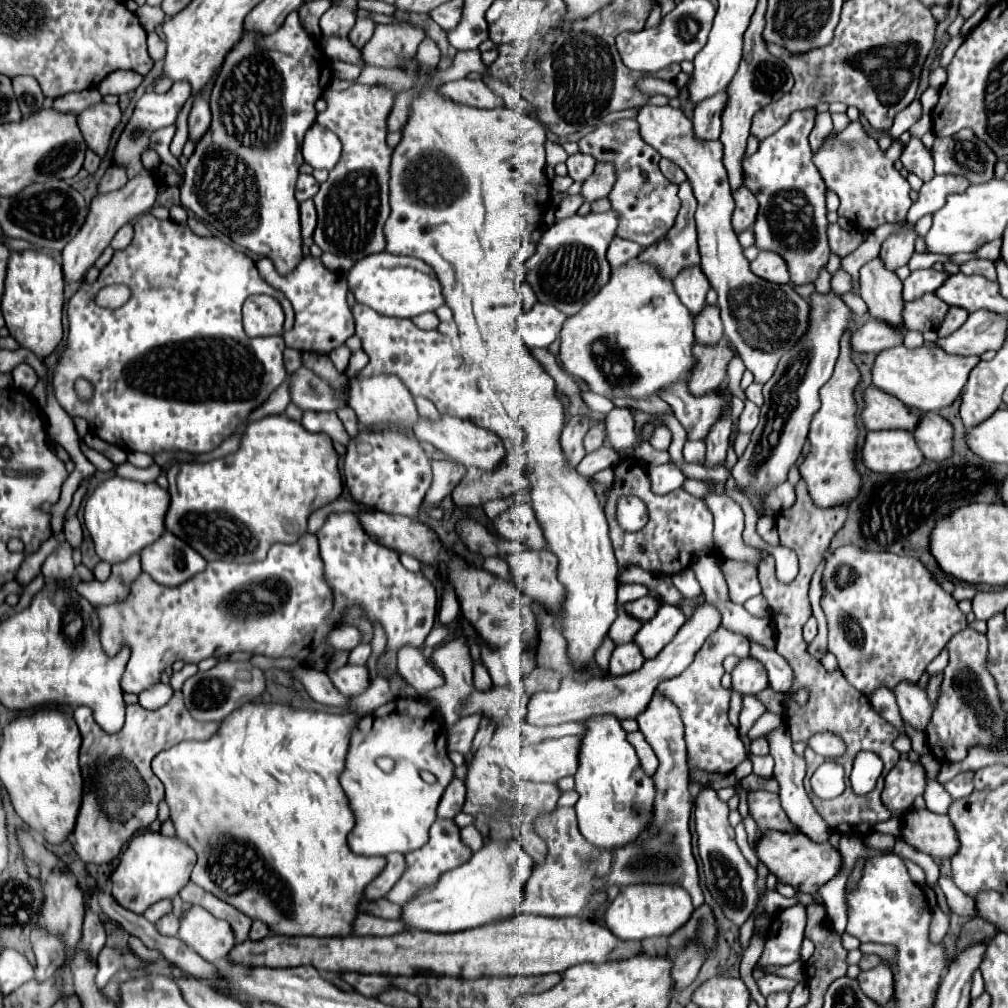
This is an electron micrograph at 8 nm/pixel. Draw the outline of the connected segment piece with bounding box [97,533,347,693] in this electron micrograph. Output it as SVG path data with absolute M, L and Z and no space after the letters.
M305 533L301 541L283 545L273 543L267 559L255 563L229 563L229 561L211 561L199 577L191 577L185 585L163 587L155 583L147 573L141 573L125 601L97 607L101 619L101 643L109 655L115 655L121 643L129 645L131 657L121 677L121 689L127 693L141 693L143 689L159 681L159 673L165 667L171 667L177 659L185 663L199 663L213 655L229 655L235 651L245 651L253 655L265 655L273 659L293 657L301 665L331 673L347 663L347 653L331 647L327 635L333 631L329 625L329 615L333 611L333 589L327 583L323 561L319 555L317 537Z

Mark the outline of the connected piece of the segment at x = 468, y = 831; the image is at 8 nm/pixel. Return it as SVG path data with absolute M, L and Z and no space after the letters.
M473 825L461 829L461 841L471 849L471 853L475 853L475 851L479 851L483 847L483 839L481 839L479 831Z

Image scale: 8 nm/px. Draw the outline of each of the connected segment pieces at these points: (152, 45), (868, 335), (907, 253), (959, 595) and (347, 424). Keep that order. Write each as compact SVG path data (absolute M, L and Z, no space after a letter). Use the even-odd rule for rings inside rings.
M149 33L149 55L153 61L161 61L165 57L165 43L155 33Z
M867 321L853 333L851 349L855 353L881 353L889 347L901 345L903 333L895 333L895 329L887 329L887 325L879 325L879 321Z
M907 223L907 227L909 229L905 229L905 231L897 233L897 235L887 237L885 243L881 245L879 259L883 261L885 269L889 269L889 271L897 271L899 267L907 265L907 261L913 255L913 245L915 245L917 235L911 231L909 223Z
M958 583L955 585L955 591L953 591L953 597L957 599L957 602L962 600L972 600L976 595L976 586L966 583Z
M347 407L347 409L339 409L337 415L339 415L339 419L343 421L343 427L345 427L345 431L349 433L349 437L355 437L357 431L359 431L359 423L357 423L355 411L353 411L351 407Z

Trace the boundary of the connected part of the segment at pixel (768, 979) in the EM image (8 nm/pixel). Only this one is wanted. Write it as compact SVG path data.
M765 975L765 977L757 979L757 987L759 987L763 997L767 997L771 993L777 993L777 991L793 991L795 985L797 985L797 981L775 977L775 975Z

